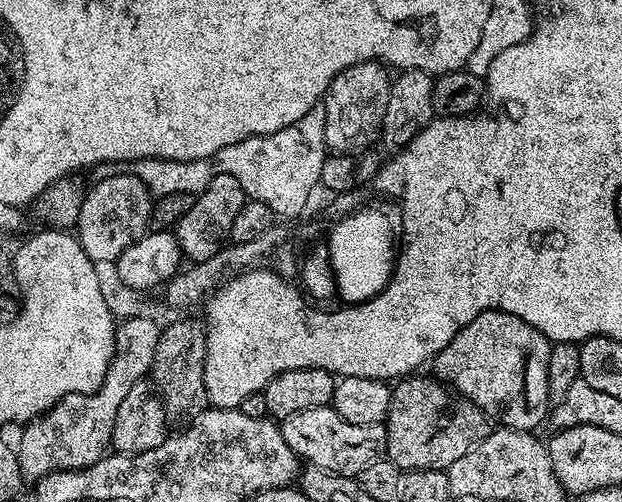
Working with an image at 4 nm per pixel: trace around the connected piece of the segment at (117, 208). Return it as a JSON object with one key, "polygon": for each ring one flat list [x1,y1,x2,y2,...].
{"polygon":[[129,173,123,175,110,175,107,179,99,181,95,187,87,190,84,201,80,205,80,217,76,224,76,238,82,246,82,252,90,258,91,263,103,265,102,263,113,264,142,235,145,235,152,223,152,196,144,181,140,177]]}

